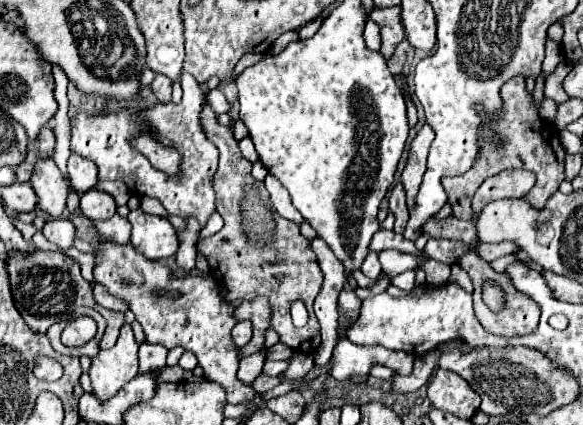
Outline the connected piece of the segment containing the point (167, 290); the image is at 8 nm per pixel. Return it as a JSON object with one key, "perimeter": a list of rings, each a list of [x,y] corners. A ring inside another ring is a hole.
{"perimeter":[[[101,241],[97,247],[97,265],[93,275],[95,281],[101,283],[111,295],[117,295],[129,303],[129,309],[137,315],[137,321],[145,331],[147,343],[161,343],[167,349],[181,345],[183,349],[195,353],[205,377],[225,389],[227,403],[253,409],[253,399],[257,393],[251,385],[243,385],[237,377],[239,355],[231,341],[231,329],[237,323],[233,317],[233,307],[221,297],[215,277],[173,277],[167,265],[145,259],[135,253],[129,243],[115,245],[111,241]]]}

